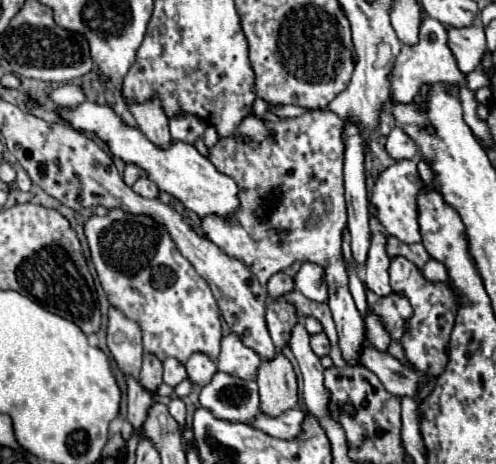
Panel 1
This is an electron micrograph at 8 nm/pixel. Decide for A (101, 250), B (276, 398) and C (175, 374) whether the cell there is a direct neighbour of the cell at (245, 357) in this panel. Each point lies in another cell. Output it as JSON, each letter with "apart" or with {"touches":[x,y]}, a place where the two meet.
{"A":{"touches":[220,347]},"B":{"touches":[257,368]},"C":"apart"}

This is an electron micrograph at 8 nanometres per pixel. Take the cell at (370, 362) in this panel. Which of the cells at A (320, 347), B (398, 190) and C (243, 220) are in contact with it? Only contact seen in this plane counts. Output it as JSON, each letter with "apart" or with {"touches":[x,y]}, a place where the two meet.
{"A":"apart","B":"apart","C":{"touches":[357,356]}}

